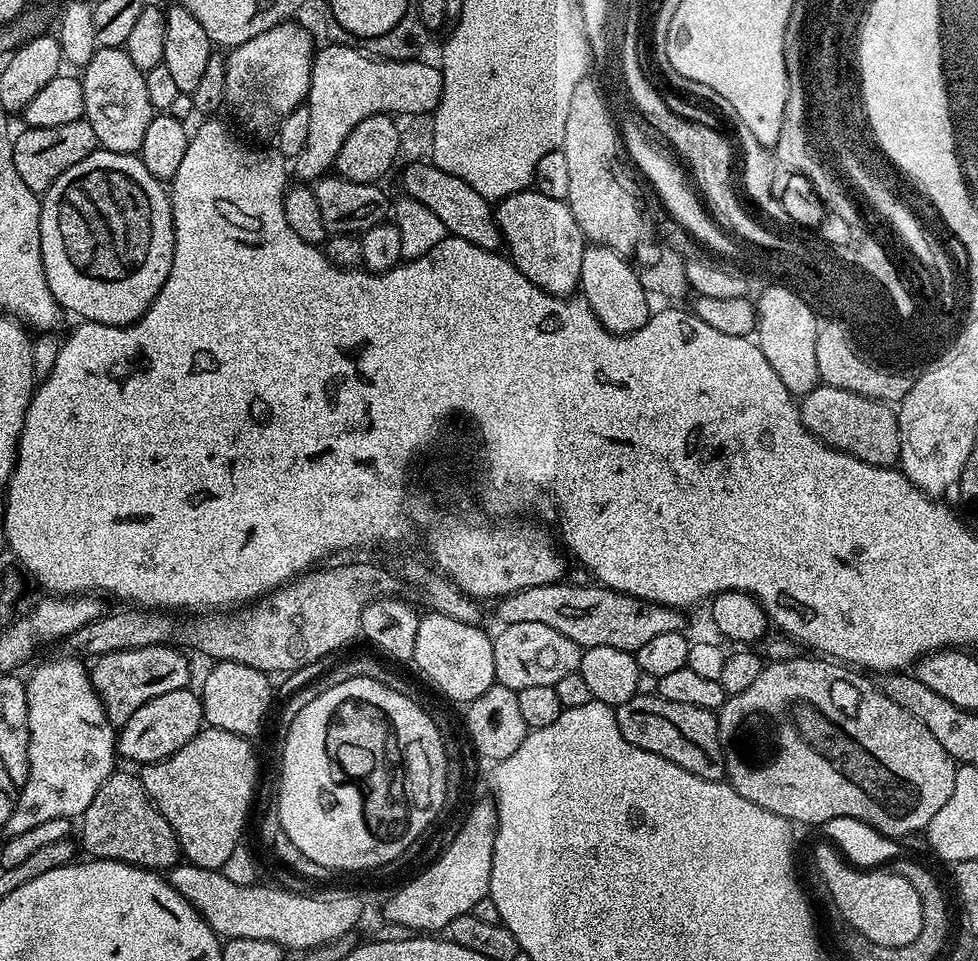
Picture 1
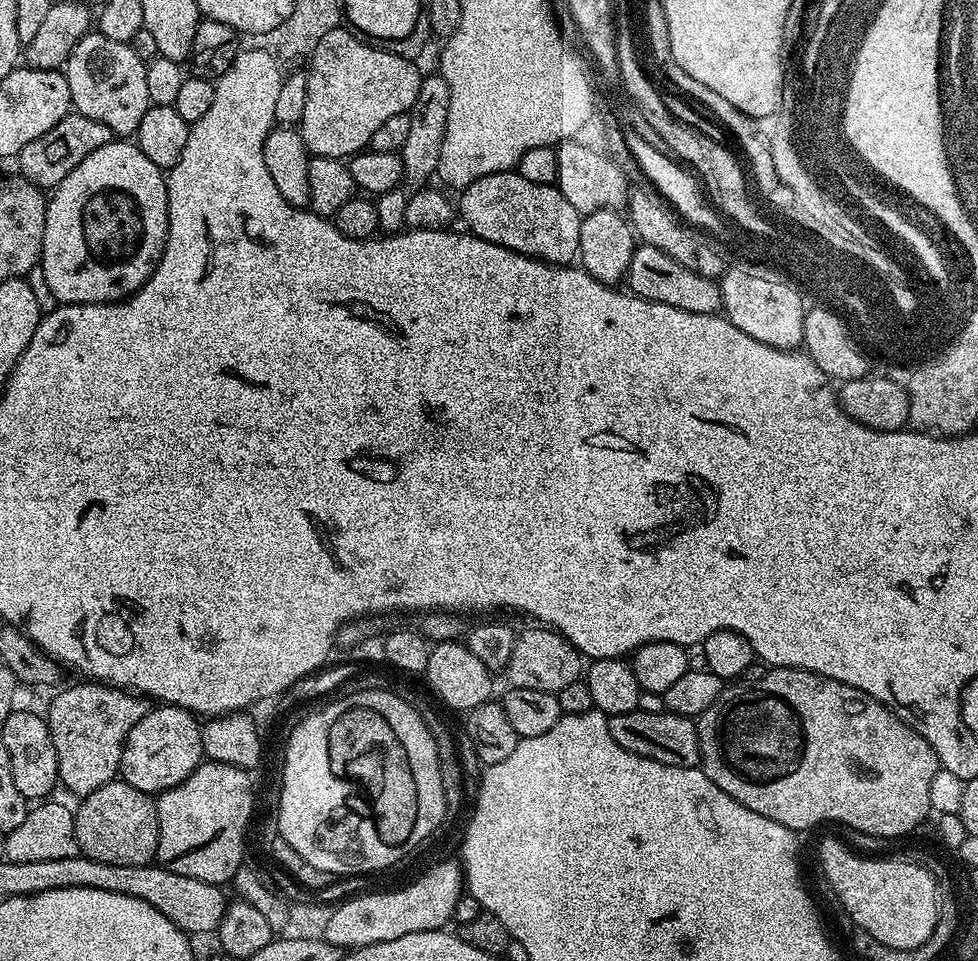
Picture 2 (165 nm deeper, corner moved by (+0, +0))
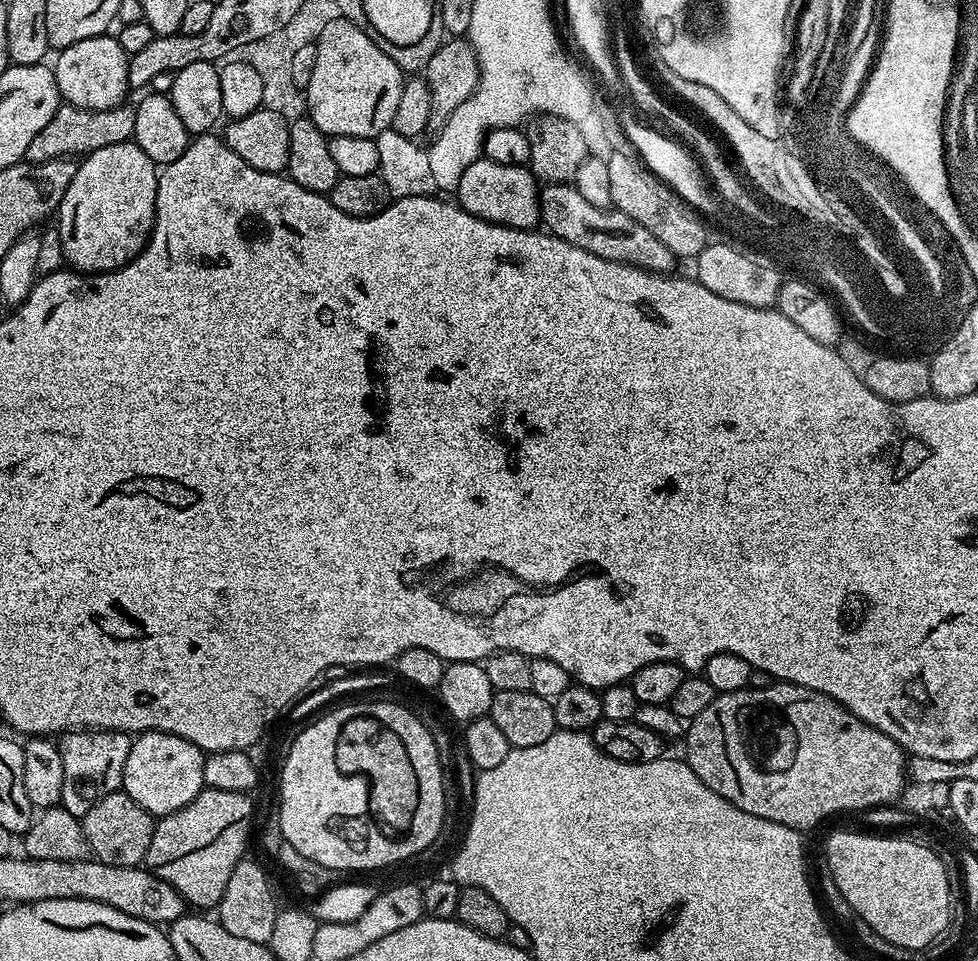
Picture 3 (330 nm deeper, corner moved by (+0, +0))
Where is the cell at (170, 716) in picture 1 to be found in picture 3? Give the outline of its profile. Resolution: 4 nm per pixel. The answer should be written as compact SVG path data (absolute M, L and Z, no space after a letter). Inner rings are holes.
M142 732L133 739L130 754L126 754L122 790L151 816L169 816L182 806L194 802L204 786L204 757L206 753L194 742L178 738L178 734Z

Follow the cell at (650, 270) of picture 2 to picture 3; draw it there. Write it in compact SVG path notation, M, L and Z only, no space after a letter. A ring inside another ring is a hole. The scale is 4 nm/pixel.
M568 182L563 184L545 183L540 190L540 218L543 227L553 236L562 238L590 254L598 254L598 258L606 258L610 262L632 264L647 272L671 273L678 258L642 222L634 222L634 218L626 218L626 214L615 210L605 210L586 202L582 194Z

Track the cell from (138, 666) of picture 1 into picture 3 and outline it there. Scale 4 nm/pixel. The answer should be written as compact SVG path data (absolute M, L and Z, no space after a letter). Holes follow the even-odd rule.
M69 730L59 737L62 754L62 798L59 807L83 817L95 803L111 792L121 791L124 783L126 754L130 754L133 737L127 732L107 730Z

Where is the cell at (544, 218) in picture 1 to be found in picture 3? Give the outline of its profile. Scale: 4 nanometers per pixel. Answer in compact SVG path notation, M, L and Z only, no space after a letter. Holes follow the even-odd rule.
M481 158L466 166L466 171L462 173L454 190L454 196L460 207L480 220L505 224L511 228L535 229L541 223L540 190L541 185L531 167L502 166L502 162L490 162Z

